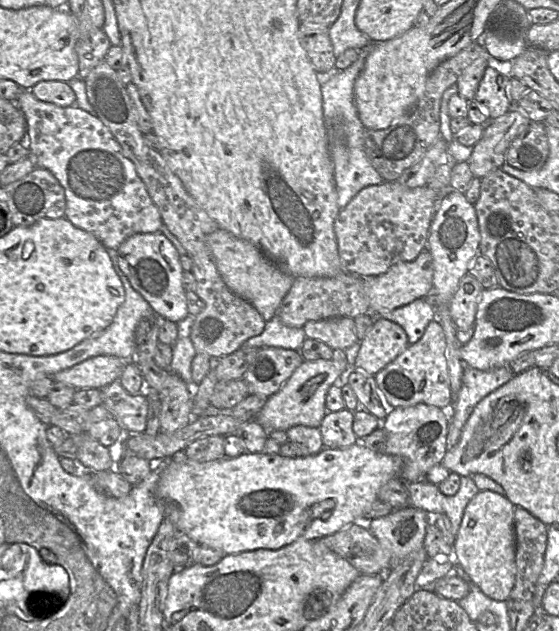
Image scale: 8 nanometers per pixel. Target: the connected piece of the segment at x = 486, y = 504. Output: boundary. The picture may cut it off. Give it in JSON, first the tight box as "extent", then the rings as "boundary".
{"extent":[452,490,516,601],"boundary":[[[490,490],[479,491],[467,504],[452,545],[452,558],[465,576],[488,597],[506,601],[516,579],[515,505]]]}

